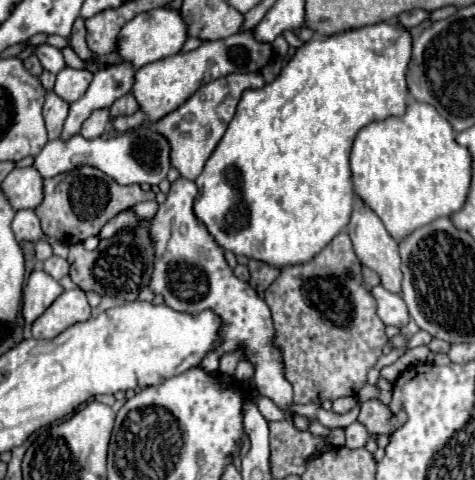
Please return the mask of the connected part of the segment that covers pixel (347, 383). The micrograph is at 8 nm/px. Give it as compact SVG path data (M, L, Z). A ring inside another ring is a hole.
M340 232L318 256L304 264L292 264L280 268L280 276L270 284L264 296L272 310L276 344L284 354L286 378L294 388L294 404L322 402L324 398L336 400L340 396L354 396L366 382L368 370L382 356L382 348L388 342L384 334L384 322L376 314L376 300L364 288L360 262L352 250L352 242L346 232Z

